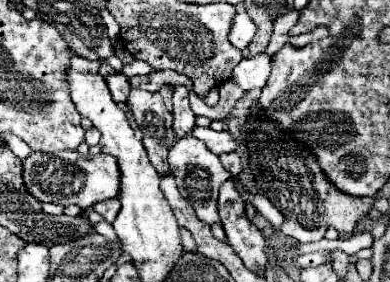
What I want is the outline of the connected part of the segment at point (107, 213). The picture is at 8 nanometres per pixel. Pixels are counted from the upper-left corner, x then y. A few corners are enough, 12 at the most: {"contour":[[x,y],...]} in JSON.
{"contour":[[108,199],[92,209],[108,223],[116,219],[120,201]]}

